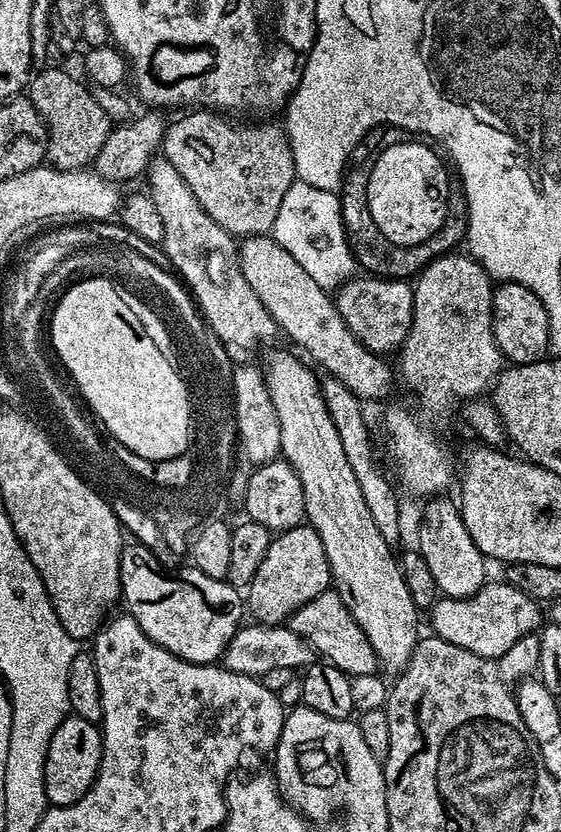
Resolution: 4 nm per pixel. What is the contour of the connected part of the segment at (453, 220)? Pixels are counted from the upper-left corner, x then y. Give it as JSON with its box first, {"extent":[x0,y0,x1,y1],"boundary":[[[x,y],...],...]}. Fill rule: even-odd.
{"extent":[348,178,468,281],"boundary":[[[456,178],[450,184],[450,200],[448,205],[448,217],[444,219],[442,225],[430,238],[426,238],[417,244],[401,249],[400,245],[390,243],[380,231],[374,232],[352,232],[348,235],[348,248],[356,259],[357,265],[361,269],[365,268],[365,273],[376,278],[386,280],[406,280],[411,281],[420,275],[429,264],[441,256],[449,255],[453,250],[461,247],[462,241],[468,235],[468,205],[464,199],[464,181]]]}

